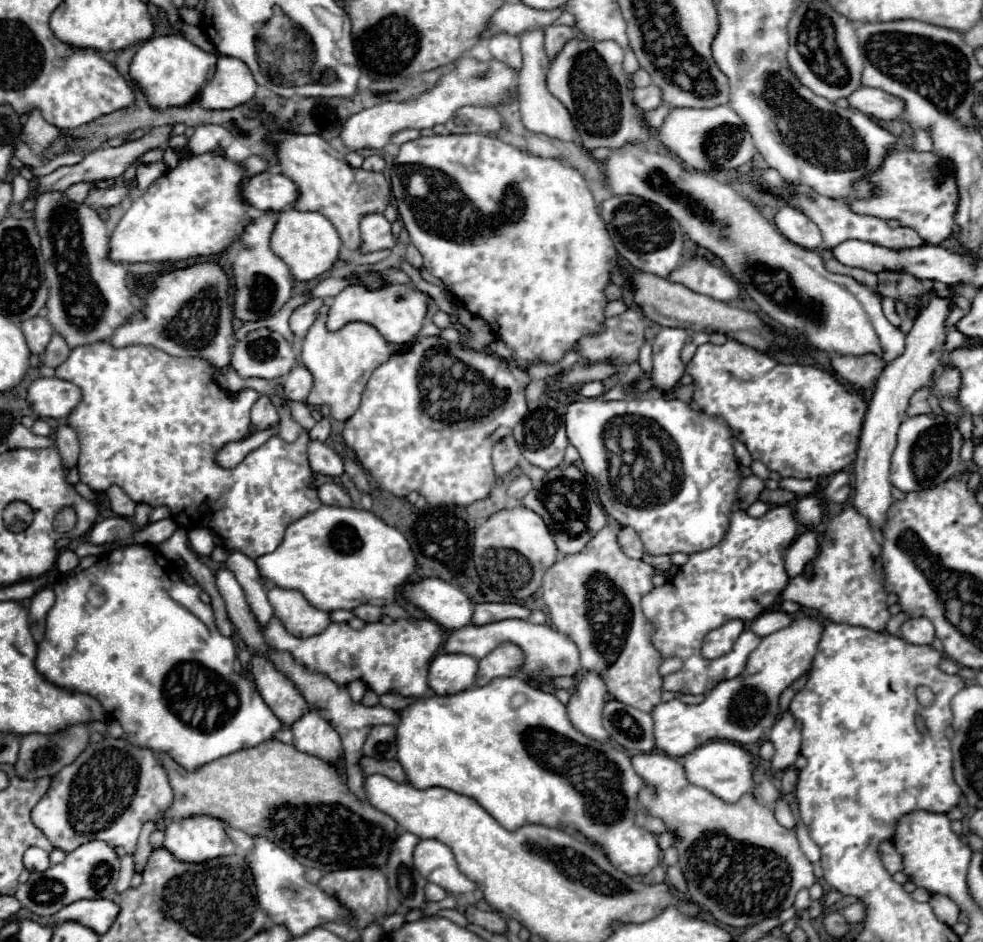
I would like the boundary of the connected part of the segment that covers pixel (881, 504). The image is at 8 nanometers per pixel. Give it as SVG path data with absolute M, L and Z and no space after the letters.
M931 290L929 302L919 312L919 316L913 322L913 328L907 334L905 352L885 366L875 386L875 394L869 402L869 410L865 414L863 432L861 432L861 444L859 444L857 458L855 458L855 478L857 480L855 480L853 506L863 516L867 516L875 528L883 526L887 510L893 502L891 482L889 482L889 458L897 444L897 430L907 416L907 404L909 404L911 394L923 386L929 386L933 372L941 366L943 346L947 340L945 320L947 320L947 314L951 312L951 306L955 306L951 296L939 296L937 290Z

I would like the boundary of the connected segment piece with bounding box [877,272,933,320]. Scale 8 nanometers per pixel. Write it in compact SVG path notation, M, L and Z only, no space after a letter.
M879 272L877 292L891 300L901 300L907 308L907 316L913 320L919 312L919 298L933 288L931 280L917 280L905 272Z

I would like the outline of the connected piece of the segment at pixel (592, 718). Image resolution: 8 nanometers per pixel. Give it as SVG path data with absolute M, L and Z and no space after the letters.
M585 670L567 704L567 714L573 726L597 742L609 742L609 736L601 724L601 710L605 704L605 696L607 686L599 678L599 674Z

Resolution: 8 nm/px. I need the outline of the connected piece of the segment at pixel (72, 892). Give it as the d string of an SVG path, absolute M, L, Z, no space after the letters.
M91 840L69 852L63 862L51 866L43 874L31 874L25 884L19 884L15 890L15 898L23 908L31 910L39 916L53 916L63 906L83 898L111 898L115 892L115 882L119 878L119 856L115 848L107 846L107 842Z

